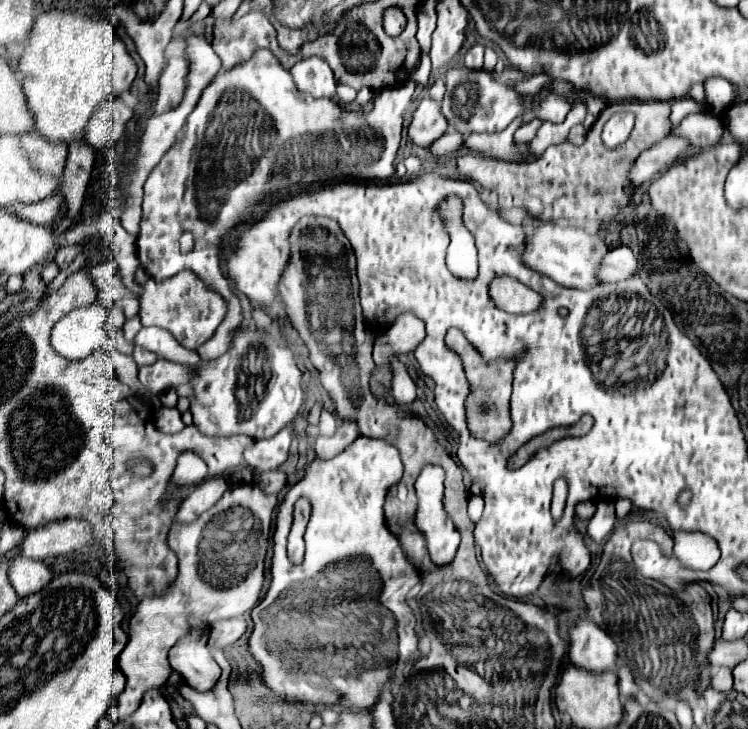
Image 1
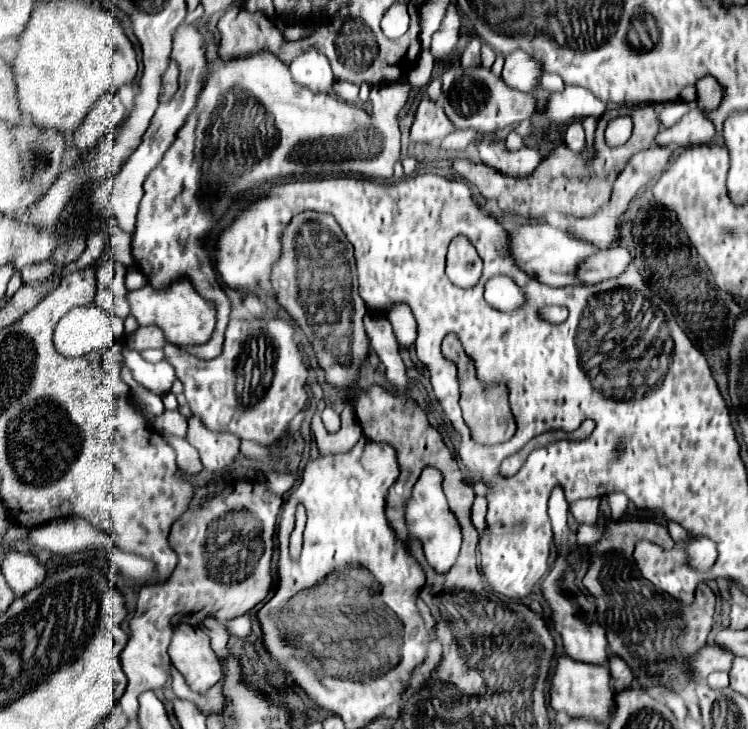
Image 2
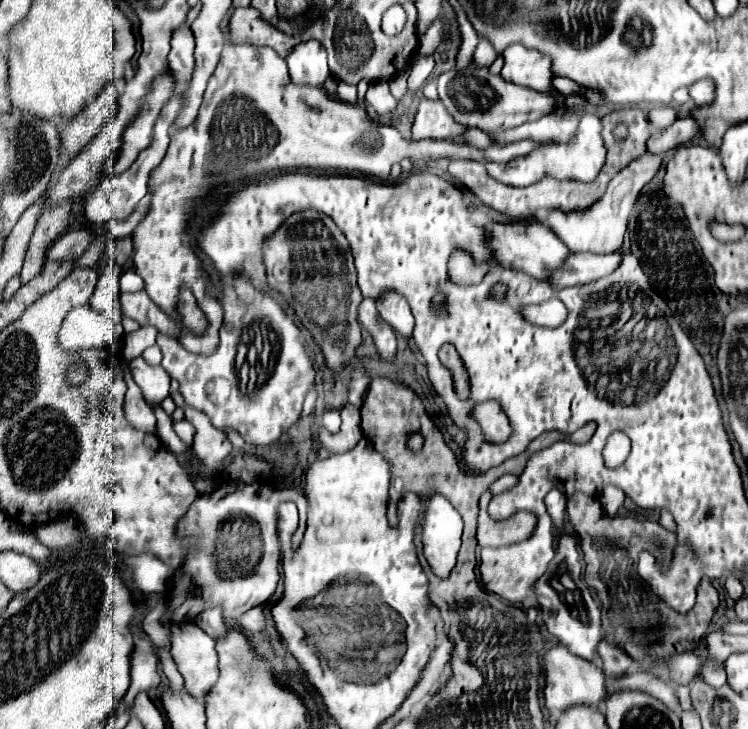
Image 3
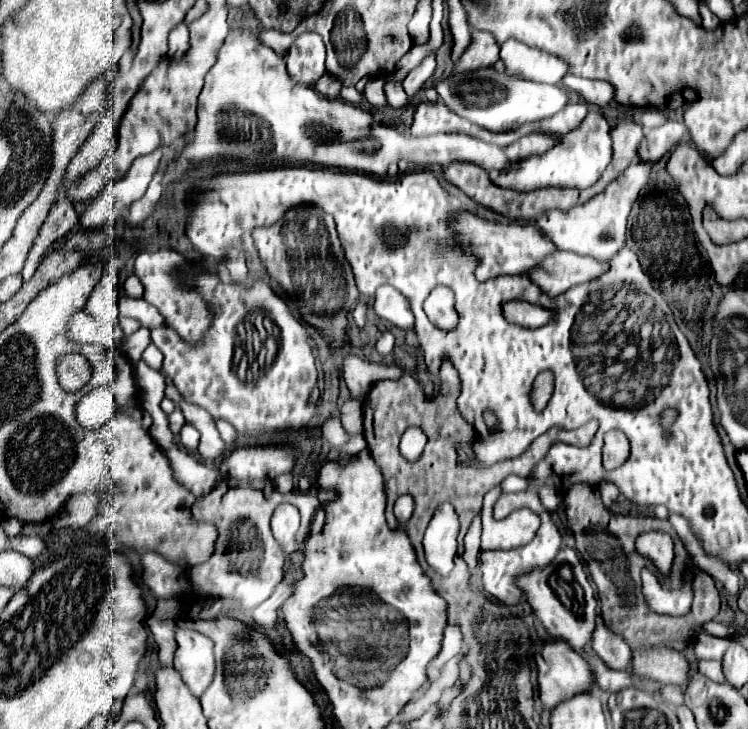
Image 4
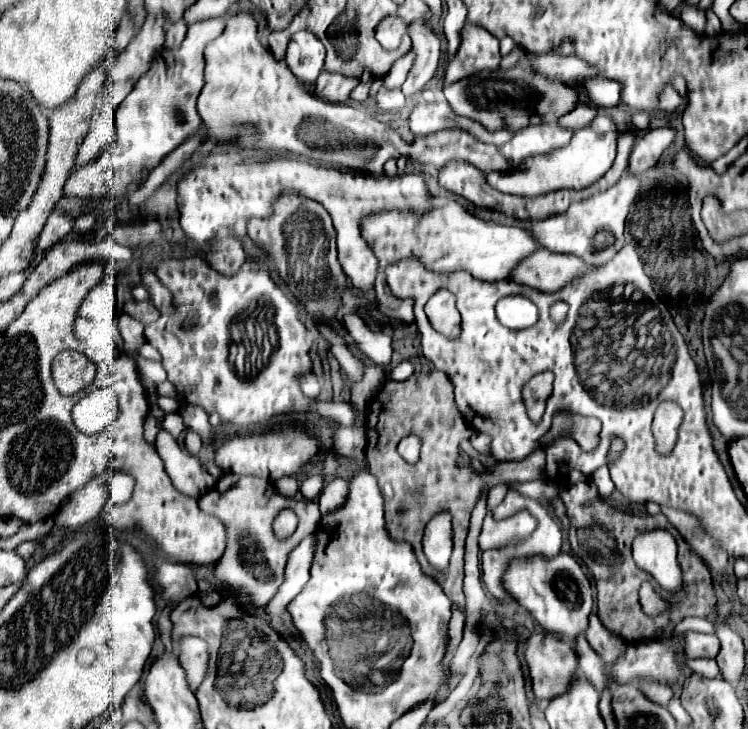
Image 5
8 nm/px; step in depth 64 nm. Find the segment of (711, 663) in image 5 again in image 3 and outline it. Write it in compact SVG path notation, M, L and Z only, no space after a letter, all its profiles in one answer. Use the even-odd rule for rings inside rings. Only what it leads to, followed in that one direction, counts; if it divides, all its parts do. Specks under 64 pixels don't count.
M708 666L702 676L704 676L704 680L706 680L710 686L714 686L714 688L720 688L722 684L726 684L726 672L724 672L722 668Z

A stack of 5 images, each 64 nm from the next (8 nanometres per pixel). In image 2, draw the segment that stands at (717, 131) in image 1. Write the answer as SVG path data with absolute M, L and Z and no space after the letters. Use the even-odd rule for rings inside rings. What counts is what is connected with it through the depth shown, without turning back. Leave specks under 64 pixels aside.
M692 104L690 112L682 116L678 124L672 128L664 128L658 136L656 142L662 146L698 146L698 144L710 144L712 138L716 136L716 128L712 120L706 118L706 114Z

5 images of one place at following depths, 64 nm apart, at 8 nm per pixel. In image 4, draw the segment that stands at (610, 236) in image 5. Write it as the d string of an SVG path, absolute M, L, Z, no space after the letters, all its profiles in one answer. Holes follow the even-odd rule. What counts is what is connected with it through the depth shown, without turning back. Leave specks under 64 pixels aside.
M638 160L638 162L630 164L626 168L626 172L622 172L622 176L612 180L602 194L598 194L592 200L588 200L586 204L574 206L566 212L550 210L536 222L536 226L558 246L558 250L592 256L596 260L610 260L624 246L628 214L630 214L632 204L636 202L640 190L648 184L652 166L654 166L654 162L646 162L646 160Z

